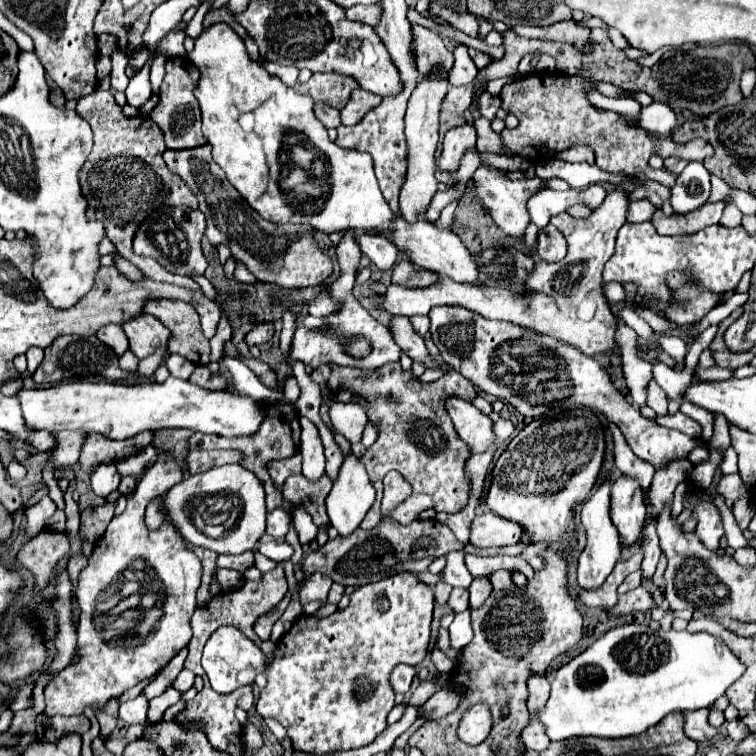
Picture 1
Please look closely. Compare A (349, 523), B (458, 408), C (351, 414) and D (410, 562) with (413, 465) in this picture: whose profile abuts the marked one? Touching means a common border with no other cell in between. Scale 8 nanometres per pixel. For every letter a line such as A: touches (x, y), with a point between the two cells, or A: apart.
A: touches (372, 487)
B: touches (453, 423)
C: touches (362, 407)
D: touches (398, 521)

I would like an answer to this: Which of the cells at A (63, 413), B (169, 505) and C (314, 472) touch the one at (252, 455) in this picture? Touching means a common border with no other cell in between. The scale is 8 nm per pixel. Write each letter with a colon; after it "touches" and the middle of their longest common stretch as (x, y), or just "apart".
A: touches (236, 436)
B: touches (261, 483)
C: touches (300, 433)

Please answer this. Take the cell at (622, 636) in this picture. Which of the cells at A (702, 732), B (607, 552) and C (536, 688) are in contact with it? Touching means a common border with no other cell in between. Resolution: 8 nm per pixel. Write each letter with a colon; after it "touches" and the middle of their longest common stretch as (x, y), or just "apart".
A: touches (695, 709)
B: apart
C: touches (546, 700)

